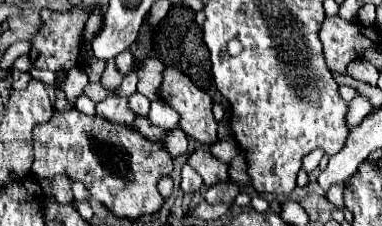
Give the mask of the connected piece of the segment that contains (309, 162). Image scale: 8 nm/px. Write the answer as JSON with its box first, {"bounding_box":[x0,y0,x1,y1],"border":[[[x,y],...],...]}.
{"bounding_box":[303,147,325,173],"border":[[[321,147],[313,149],[311,153],[307,153],[307,155],[303,157],[303,169],[305,169],[307,173],[311,173],[313,169],[317,169],[317,165],[319,165],[319,161],[321,161],[323,155],[325,155],[325,151],[323,151]]]}

